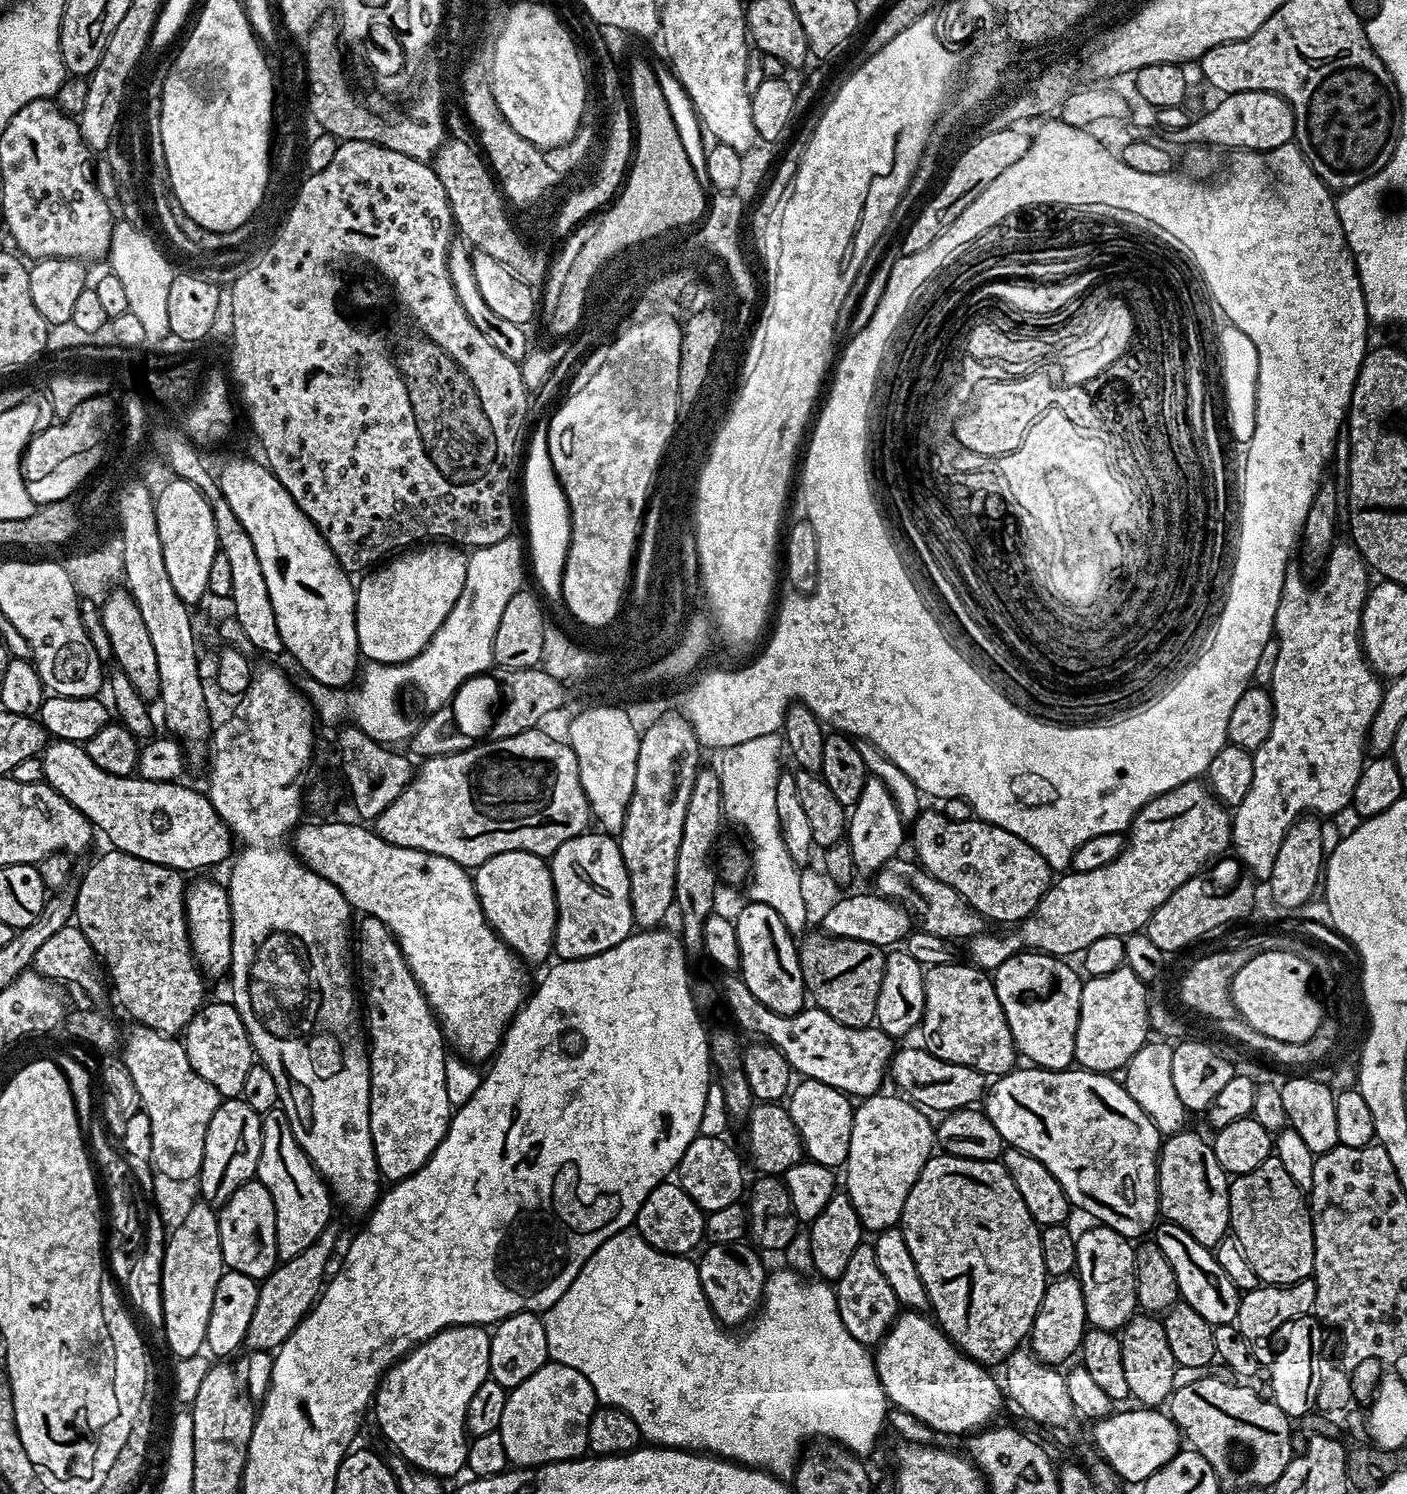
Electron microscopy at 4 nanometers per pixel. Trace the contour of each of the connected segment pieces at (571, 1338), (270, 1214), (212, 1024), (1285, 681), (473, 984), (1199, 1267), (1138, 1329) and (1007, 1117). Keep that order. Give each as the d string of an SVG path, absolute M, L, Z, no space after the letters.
M635 1227L624 1228L618 1234L614 1234L610 1238L606 1238L606 1242L602 1242L602 1246L598 1246L598 1250L594 1250L594 1254L590 1254L590 1258L582 1266L582 1270L578 1270L578 1278L574 1278L574 1282L570 1282L570 1286L566 1286L566 1294L562 1294L562 1298L558 1298L558 1302L554 1302L554 1306L550 1306L547 1312L543 1313L542 1319L544 1329L546 1330L546 1346L548 1347L548 1359L553 1364L561 1364L562 1366L571 1366L572 1369L578 1370L578 1374L582 1374L582 1378L586 1378L586 1382L590 1382L590 1386L594 1386L594 1394L597 1401L601 1405L609 1408L617 1408L626 1414L630 1414L630 1418L634 1418L634 1422L638 1422L638 1430L641 1437L649 1445L659 1446L662 1448L685 1448L687 1452L707 1452L709 1456L721 1456L724 1460L732 1460L735 1464L744 1464L748 1468L762 1468L770 1473L771 1476L788 1478L793 1475L796 1462L802 1455L802 1449L809 1442L820 1440L830 1440L833 1444L841 1444L843 1448L848 1448L854 1455L864 1458L867 1457L867 1452L872 1452L876 1448L876 1439L880 1436L880 1431L884 1428L884 1419L890 1413L890 1405L888 1396L882 1390L882 1382L876 1373L876 1362L873 1353L862 1342L858 1342L858 1338L854 1338L854 1334L850 1334L850 1330L846 1330L846 1325L842 1323L842 1314L838 1314L838 1302L836 1301L836 1290L831 1283L825 1282L819 1278L808 1279L803 1275L793 1272L787 1266L781 1267L781 1272L776 1272L767 1277L764 1282L764 1299L754 1317L754 1319L743 1329L744 1332L740 1337L736 1337L735 1331L729 1330L725 1325L721 1324L720 1319L712 1313L712 1308L708 1305L706 1294L702 1290L702 1282L700 1281L700 1269L695 1259L689 1258L687 1255L675 1256L669 1252L660 1252L654 1246L650 1246L650 1242L646 1242L646 1238L642 1238L642 1234L637 1232Z
M251 1179L219 1209L220 1237L222 1238L222 1258L225 1269L246 1274L254 1281L261 1281L270 1275L277 1266L276 1254L276 1215L274 1214L274 1198L270 1198L270 1190L262 1186L258 1179Z
M205 1003L182 1033L182 1043L186 1050L186 1058L190 1058L190 1066L214 1090L218 1090L221 1098L236 1098L240 1096L242 1085L246 1083L246 1074L250 1074L254 1063L252 1043L248 1037L246 1026L238 1014L236 1005Z
M1336 542L1322 565L1322 571L1320 581L1313 588L1296 570L1288 571L1284 579L1284 592L1278 602L1274 629L1278 658L1275 659L1270 683L1274 726L1270 726L1270 738L1266 738L1266 742L1252 753L1254 782L1250 782L1246 798L1242 798L1230 816L1231 847L1235 859L1260 882L1267 882L1270 878L1278 846L1282 846L1282 838L1286 838L1286 830L1290 830L1293 822L1309 814L1320 818L1332 816L1351 805L1354 786L1358 786L1358 778L1366 763L1370 722L1384 693L1381 677L1372 671L1360 644L1360 619L1370 587L1368 565L1353 544Z
M332 820L329 824L301 823L290 837L290 847L295 852L296 857L307 868L314 870L314 874L326 878L326 882L330 882L338 890L342 890L346 902L357 913L378 918L378 922L382 922L392 931L393 936L396 937L397 946L402 950L406 966L412 971L412 976L418 982L418 986L422 990L426 1002L432 1007L432 1015L440 1021L440 1031L444 1033L445 1041L451 1047L453 1044L458 1050L456 1052L468 1062L479 1062L478 1060L484 1060L483 1062L491 1061L492 1057L496 1055L496 1049L500 1047L500 1039L502 1039L504 1032L508 1029L508 1024L513 1016L520 1011L520 1007L524 1005L524 1001L530 995L530 983L528 984L528 976L524 973L524 968L526 969L525 961L521 960L516 953L511 952L501 942L499 934L484 921L482 906L478 902L478 894L472 885L472 876L469 869L464 868L458 862L450 862L450 858L442 858L438 854L394 846L382 839L371 827L365 826L360 822L355 823L347 824L344 820Z
M1170 1222L1155 1225L1154 1243L1158 1250L1162 1250L1162 1254L1166 1254L1174 1270L1174 1278L1178 1278L1178 1290L1183 1303L1198 1310L1198 1314L1202 1314L1202 1318L1206 1318L1206 1322L1213 1326L1235 1321L1242 1293L1234 1286L1234 1282L1230 1282L1230 1278L1226 1278L1222 1266L1218 1266L1213 1249L1194 1242L1194 1238L1190 1238L1182 1226L1174 1226Z
M1137 1314L1119 1329L1118 1335L1122 1346L1122 1370L1126 1370L1126 1382L1130 1386L1129 1397L1146 1408L1159 1409L1167 1405L1172 1389L1178 1384L1178 1365L1170 1351L1163 1319L1152 1314Z
M1017 1066L1004 1076L995 1081L996 1084L987 1089L986 1095L982 1101L982 1111L988 1116L990 1122L994 1124L998 1134L1001 1135L1003 1143L1008 1148L1017 1148L1042 1162L1046 1170L1050 1170L1054 1178L1058 1179L1058 1186L1066 1194L1069 1205L1073 1209L1081 1208L1084 1212L1089 1212L1093 1216L1093 1221L1099 1222L1103 1227L1113 1228L1118 1234L1129 1238L1140 1238L1143 1232L1151 1233L1154 1225L1160 1216L1160 1199L1158 1198L1158 1157L1162 1137L1160 1131L1151 1122L1145 1111L1142 1110L1138 1102L1130 1097L1129 1092L1125 1090L1121 1081L1107 1073L1086 1071L1081 1068L1064 1069L1062 1071L1050 1071L1049 1068L1038 1068L1035 1066Z

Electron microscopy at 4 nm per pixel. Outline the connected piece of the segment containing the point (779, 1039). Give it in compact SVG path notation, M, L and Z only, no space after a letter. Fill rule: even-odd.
M728 974L723 978L722 1004L723 1007L728 1007L728 1012L737 1025L732 1024L741 1033L749 1032L752 1038L774 1045L788 1059L793 1073L810 1080L826 1082L826 1086L834 1086L852 1098L867 1098L881 1091L880 1083L886 1080L890 1072L893 1037L887 1036L875 1026L842 1026L842 1022L834 1022L830 1014L815 1006L805 1007L793 1017L783 1016L758 1002L758 998L750 994L750 986L746 986L739 975Z

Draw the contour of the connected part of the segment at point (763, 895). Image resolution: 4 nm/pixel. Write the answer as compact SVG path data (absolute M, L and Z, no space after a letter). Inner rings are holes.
M761 734L758 738L750 738L747 742L738 742L738 746L719 749L720 761L714 764L714 769L720 778L723 815L729 821L732 819L748 835L748 840L752 843L752 848L750 847L750 879L746 884L746 889L748 888L749 894L752 895L749 896L751 903L770 906L778 914L778 918L782 918L782 922L786 922L786 926L792 933L800 934L809 927L809 925L807 926L808 900L804 897L804 884L800 881L801 869L790 858L790 854L786 854L786 844L782 842L776 799L778 778L782 771L780 752L782 756L785 748L786 745L779 735Z

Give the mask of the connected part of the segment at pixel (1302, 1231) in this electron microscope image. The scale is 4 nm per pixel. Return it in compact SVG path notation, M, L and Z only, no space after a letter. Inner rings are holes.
M1275 1154L1268 1156L1262 1166L1231 1177L1228 1201L1231 1235L1240 1244L1242 1254L1246 1254L1246 1262L1254 1266L1261 1285L1293 1284L1311 1277L1314 1270L1312 1209L1306 1193L1290 1178Z

